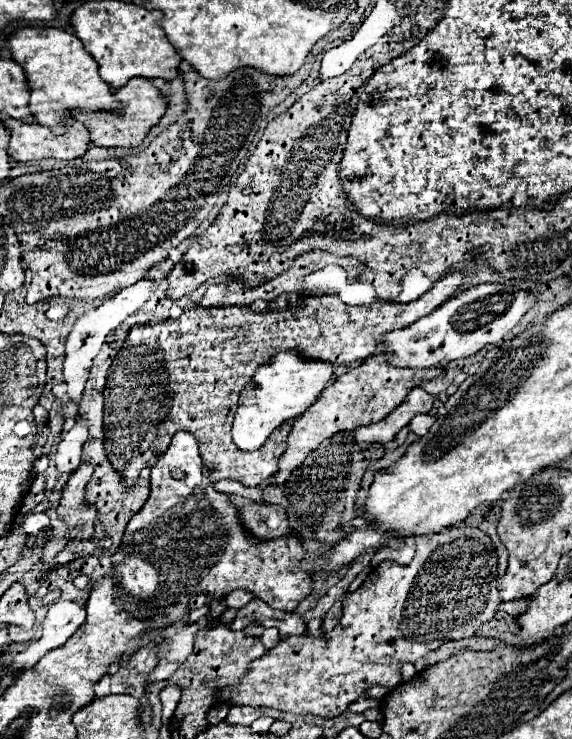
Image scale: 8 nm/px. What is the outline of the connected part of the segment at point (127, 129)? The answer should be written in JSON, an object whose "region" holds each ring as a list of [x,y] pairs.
{"region":[[[132,78],[124,88],[114,90],[114,96],[122,102],[122,112],[74,112],[74,118],[88,126],[92,144],[106,148],[134,148],[140,146],[150,128],[154,128],[168,108],[168,100],[146,78]]]}

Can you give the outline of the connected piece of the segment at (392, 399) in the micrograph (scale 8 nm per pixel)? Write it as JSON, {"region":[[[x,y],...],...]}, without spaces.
{"region":[[[370,356],[360,368],[350,368],[346,374],[342,374],[330,388],[324,390],[324,394],[304,412],[302,418],[294,420],[292,432],[288,436],[288,448],[280,456],[280,470],[270,478],[272,484],[284,484],[284,480],[290,476],[294,468],[298,468],[304,458],[314,452],[326,438],[334,436],[342,430],[354,430],[358,426],[368,426],[374,422],[380,422],[384,416],[388,416],[414,386],[420,386],[422,380],[432,380],[440,376],[440,368],[426,368],[426,370],[414,370],[414,368],[394,368],[386,364],[384,356]]]}

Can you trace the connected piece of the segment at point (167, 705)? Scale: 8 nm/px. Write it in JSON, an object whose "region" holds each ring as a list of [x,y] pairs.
{"region":[[[168,684],[168,686],[160,692],[160,698],[162,698],[162,704],[164,704],[164,708],[162,708],[162,714],[164,714],[164,716],[162,716],[162,718],[164,718],[164,722],[170,722],[174,710],[176,710],[176,704],[180,702],[180,686]]]}

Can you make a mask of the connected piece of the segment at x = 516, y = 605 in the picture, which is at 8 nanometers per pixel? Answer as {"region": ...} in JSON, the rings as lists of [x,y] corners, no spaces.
{"region":[[[520,598],[520,600],[512,600],[512,602],[502,602],[498,606],[498,612],[506,612],[512,618],[518,618],[520,612],[524,612],[524,608],[528,608],[528,598]]]}

